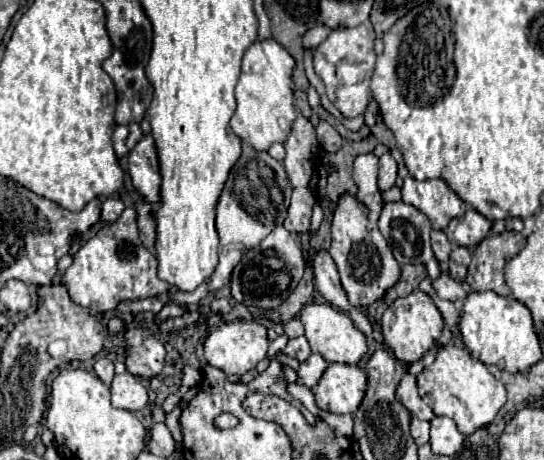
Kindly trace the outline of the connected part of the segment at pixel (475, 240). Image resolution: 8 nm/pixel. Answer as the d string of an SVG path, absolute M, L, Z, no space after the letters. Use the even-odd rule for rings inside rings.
M469 208L457 220L451 220L449 226L445 228L445 234L449 236L449 240L465 248L469 246L475 248L485 236L489 236L489 232L491 232L491 222L479 212L475 212L473 208Z

